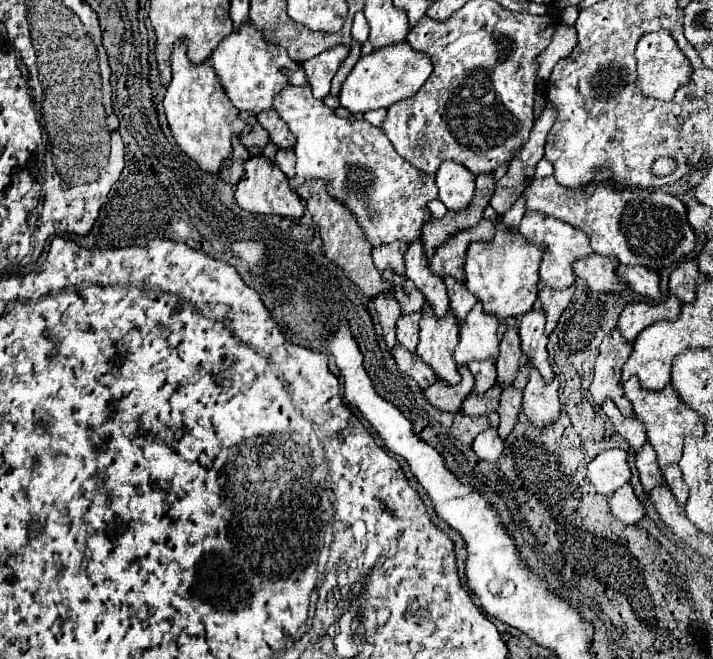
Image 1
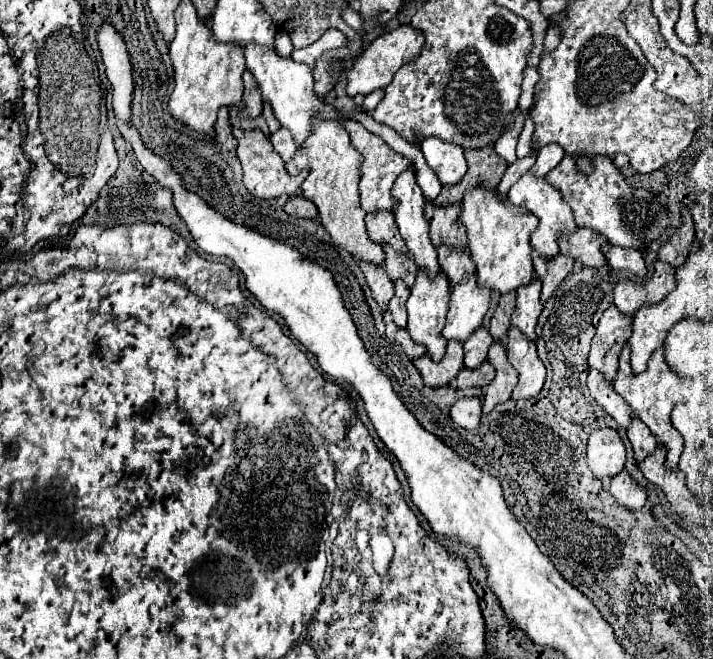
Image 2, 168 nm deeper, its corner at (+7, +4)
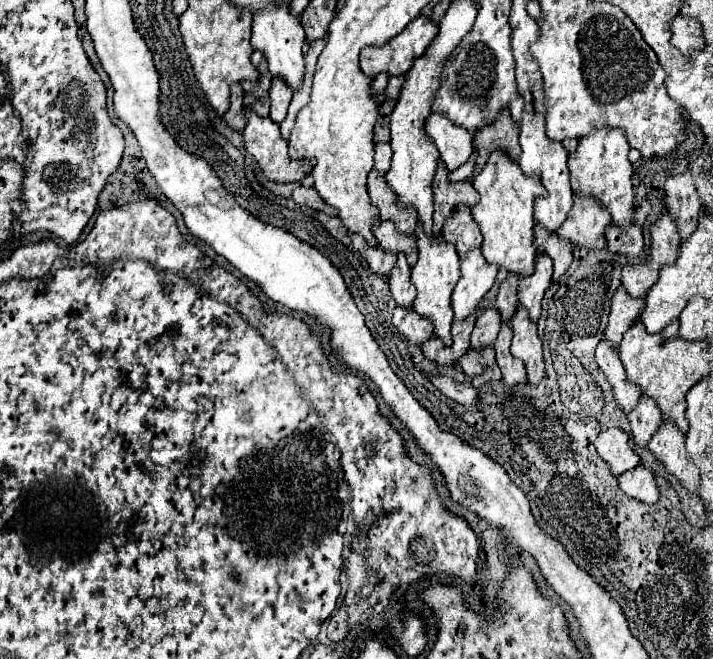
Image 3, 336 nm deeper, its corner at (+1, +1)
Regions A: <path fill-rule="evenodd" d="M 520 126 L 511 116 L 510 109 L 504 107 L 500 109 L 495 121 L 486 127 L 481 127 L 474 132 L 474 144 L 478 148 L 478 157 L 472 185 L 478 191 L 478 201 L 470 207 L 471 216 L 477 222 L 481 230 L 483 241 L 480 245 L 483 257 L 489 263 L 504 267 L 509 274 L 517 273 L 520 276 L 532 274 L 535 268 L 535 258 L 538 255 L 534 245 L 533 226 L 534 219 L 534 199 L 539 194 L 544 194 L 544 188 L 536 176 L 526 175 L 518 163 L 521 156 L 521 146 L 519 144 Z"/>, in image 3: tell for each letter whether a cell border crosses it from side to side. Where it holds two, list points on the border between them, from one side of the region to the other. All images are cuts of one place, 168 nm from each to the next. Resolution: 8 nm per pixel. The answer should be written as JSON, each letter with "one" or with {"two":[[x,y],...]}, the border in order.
{"A":{"two":[[517,160],[503,148],[496,148],[488,155],[475,174]]}}

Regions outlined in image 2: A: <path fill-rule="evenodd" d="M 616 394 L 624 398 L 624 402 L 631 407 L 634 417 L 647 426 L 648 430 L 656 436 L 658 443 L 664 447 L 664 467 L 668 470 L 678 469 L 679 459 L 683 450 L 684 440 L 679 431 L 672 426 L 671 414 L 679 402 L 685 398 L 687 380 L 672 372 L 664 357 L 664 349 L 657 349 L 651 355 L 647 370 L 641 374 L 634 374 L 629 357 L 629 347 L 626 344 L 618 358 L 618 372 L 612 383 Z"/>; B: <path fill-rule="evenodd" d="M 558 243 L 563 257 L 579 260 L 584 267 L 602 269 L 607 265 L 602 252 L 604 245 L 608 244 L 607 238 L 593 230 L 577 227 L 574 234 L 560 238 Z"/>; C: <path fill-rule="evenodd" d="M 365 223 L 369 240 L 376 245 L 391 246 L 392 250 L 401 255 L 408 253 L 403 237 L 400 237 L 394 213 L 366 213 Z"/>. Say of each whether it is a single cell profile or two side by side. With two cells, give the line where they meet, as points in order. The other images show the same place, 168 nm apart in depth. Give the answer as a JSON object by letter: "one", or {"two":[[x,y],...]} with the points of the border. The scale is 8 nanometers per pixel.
{"A":"one","B":"one","C":"one"}

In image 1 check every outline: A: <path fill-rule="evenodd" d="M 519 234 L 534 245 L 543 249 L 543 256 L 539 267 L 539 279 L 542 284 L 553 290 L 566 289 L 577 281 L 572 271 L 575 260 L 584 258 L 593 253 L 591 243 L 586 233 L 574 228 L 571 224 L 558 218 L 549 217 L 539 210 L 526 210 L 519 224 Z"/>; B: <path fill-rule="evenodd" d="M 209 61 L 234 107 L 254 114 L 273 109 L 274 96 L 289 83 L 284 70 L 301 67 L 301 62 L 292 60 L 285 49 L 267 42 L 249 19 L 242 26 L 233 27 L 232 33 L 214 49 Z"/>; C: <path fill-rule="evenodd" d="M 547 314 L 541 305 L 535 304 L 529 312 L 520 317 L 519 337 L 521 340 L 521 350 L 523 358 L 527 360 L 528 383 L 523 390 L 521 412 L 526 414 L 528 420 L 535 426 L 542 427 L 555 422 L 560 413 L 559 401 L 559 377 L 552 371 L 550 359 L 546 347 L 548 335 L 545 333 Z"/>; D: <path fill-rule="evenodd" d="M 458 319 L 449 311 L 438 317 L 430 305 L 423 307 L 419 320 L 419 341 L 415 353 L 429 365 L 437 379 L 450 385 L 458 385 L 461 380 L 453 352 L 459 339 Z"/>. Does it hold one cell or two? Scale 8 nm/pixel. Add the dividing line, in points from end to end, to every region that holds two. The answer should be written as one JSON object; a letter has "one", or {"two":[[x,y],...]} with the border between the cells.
{"A":"one","B":"one","C":{"two":[[527,361],[548,381],[555,375]]},"D":"one"}

